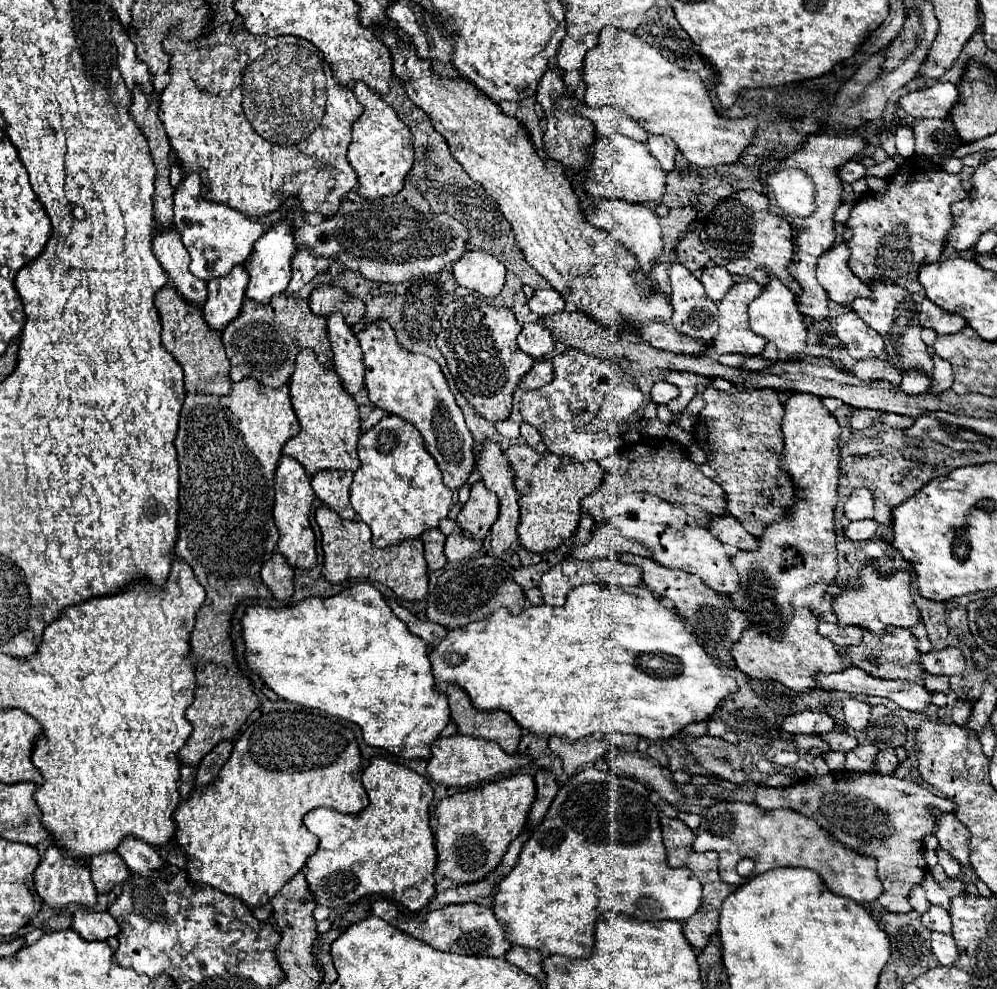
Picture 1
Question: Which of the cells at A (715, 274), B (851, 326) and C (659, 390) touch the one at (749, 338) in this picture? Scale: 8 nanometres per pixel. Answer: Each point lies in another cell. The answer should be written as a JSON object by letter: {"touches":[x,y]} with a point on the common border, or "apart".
{"A":{"touches":[725,294]},"B":"apart","C":"apart"}

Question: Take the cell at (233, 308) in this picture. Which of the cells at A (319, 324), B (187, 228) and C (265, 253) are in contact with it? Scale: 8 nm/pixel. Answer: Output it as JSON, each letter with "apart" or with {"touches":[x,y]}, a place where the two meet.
{"A":{"touches":[236,316]},"B":{"touches":[225,274]},"C":{"touches":[248,279]}}

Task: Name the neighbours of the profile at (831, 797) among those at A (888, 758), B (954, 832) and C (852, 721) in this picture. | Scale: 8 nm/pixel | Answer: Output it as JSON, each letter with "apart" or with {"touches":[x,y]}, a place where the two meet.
{"A":{"touches":[881,773]},"B":{"touches":[936,816]},"C":"apart"}

